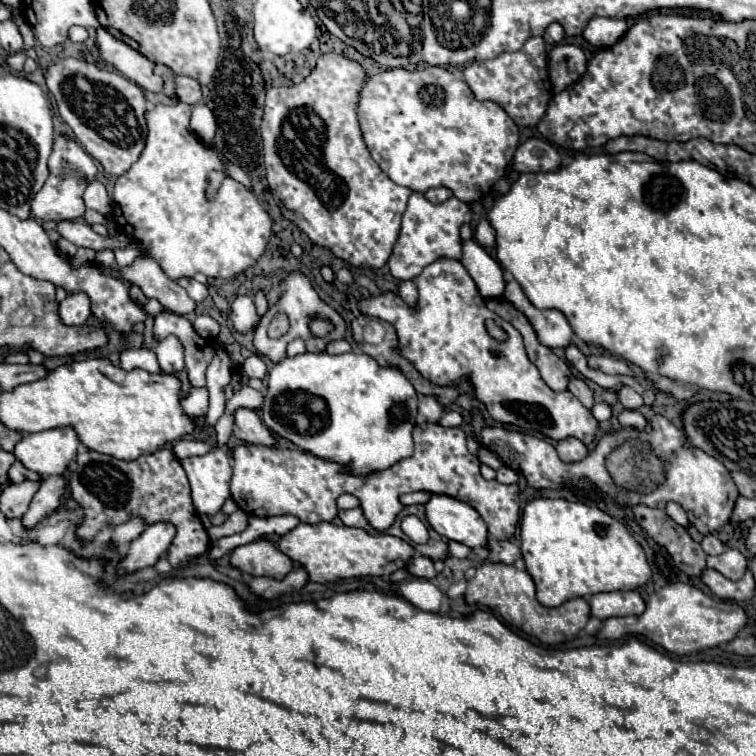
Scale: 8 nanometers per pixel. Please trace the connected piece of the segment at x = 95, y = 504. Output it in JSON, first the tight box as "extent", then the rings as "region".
{"extent":[69,448,209,570],"region":[[[159,448],[157,452],[139,456],[131,462],[91,450],[83,452],[71,466],[69,490],[71,498],[83,508],[83,520],[77,526],[77,540],[81,542],[93,542],[107,524],[117,526],[131,518],[141,518],[145,524],[171,522],[177,528],[167,550],[169,562],[175,570],[187,568],[209,548],[209,536],[193,508],[185,470],[171,448]]]}

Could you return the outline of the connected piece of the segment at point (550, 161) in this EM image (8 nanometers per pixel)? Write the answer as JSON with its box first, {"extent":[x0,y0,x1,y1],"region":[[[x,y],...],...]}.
{"extent":[513,138,561,172],"region":[[[529,138],[517,148],[513,168],[519,172],[555,172],[561,168],[561,156],[543,138]]]}

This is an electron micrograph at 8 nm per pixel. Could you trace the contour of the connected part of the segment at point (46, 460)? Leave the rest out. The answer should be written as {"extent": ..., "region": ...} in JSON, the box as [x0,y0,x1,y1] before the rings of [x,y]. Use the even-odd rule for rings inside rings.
{"extent":[13,428,77,476],"region":[[[51,428],[23,434],[13,454],[25,468],[41,476],[59,476],[69,468],[77,446],[77,434],[71,428]]]}

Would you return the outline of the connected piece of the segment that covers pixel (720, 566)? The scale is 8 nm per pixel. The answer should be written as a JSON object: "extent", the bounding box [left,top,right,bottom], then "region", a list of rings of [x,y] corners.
{"extent":[707,548,747,582],"region":[[[727,548],[719,556],[707,556],[707,568],[713,568],[725,578],[737,582],[747,570],[747,558],[737,548]]]}

